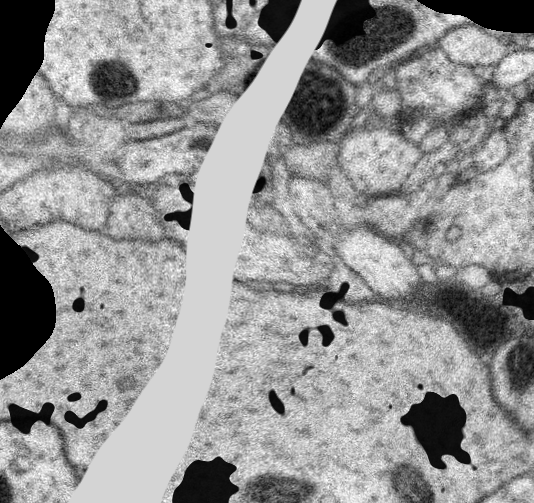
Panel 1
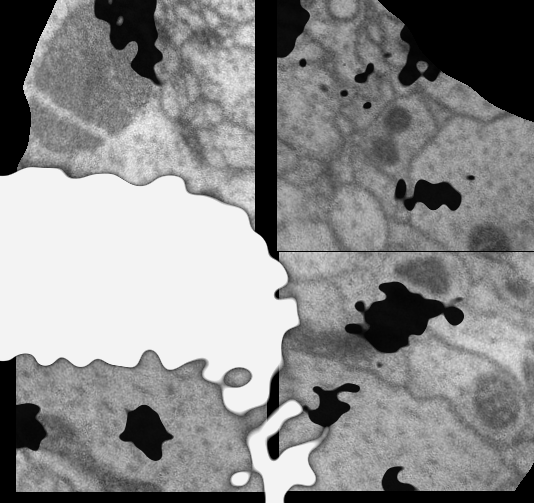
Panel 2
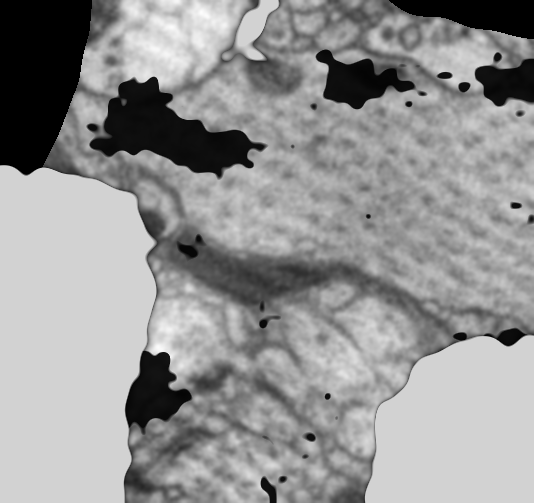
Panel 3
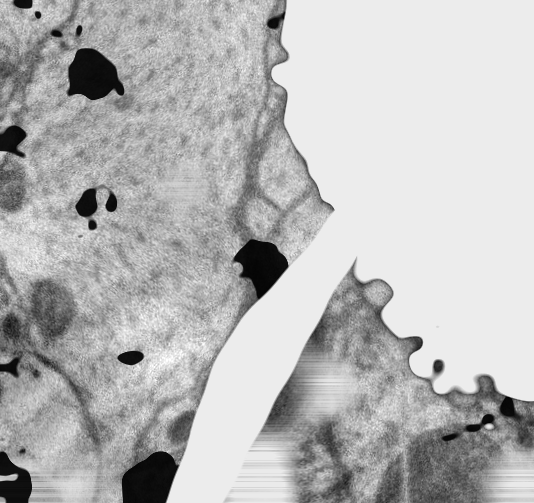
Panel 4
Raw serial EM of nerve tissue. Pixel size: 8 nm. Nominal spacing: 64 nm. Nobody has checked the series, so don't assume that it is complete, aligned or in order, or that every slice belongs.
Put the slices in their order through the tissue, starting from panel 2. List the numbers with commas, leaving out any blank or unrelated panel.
2, 3, 4, 1

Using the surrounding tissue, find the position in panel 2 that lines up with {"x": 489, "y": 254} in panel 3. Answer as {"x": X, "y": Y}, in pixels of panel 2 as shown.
{"x": 357, "y": 429}

